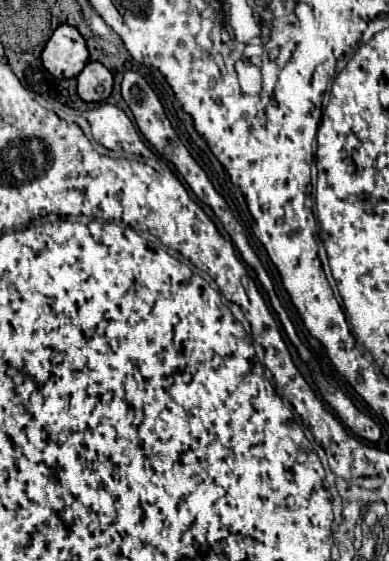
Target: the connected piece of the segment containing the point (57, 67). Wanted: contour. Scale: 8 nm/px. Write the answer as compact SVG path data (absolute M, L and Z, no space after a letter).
M61 24L45 44L41 60L55 78L73 78L89 60L87 42L75 26Z

